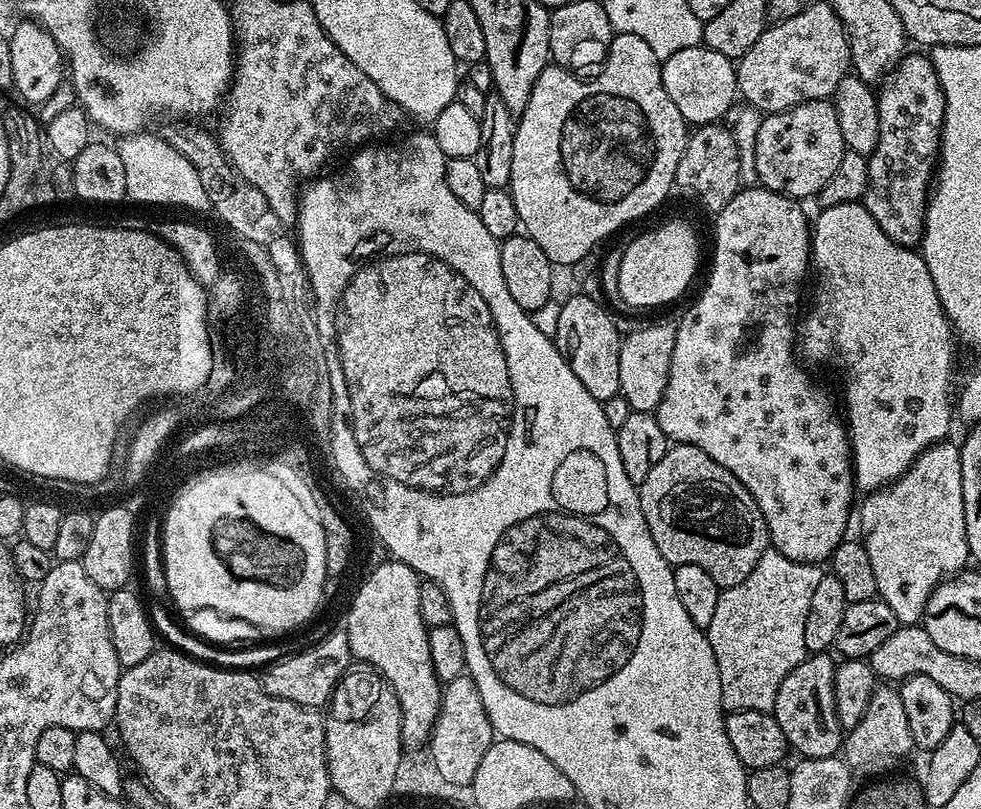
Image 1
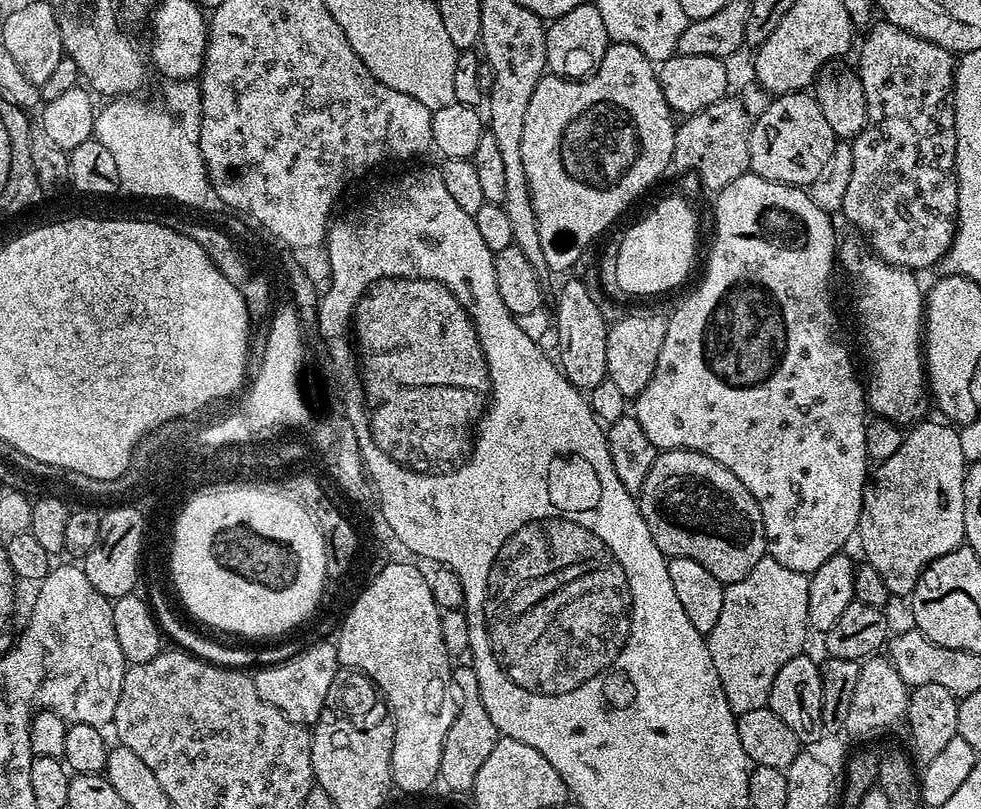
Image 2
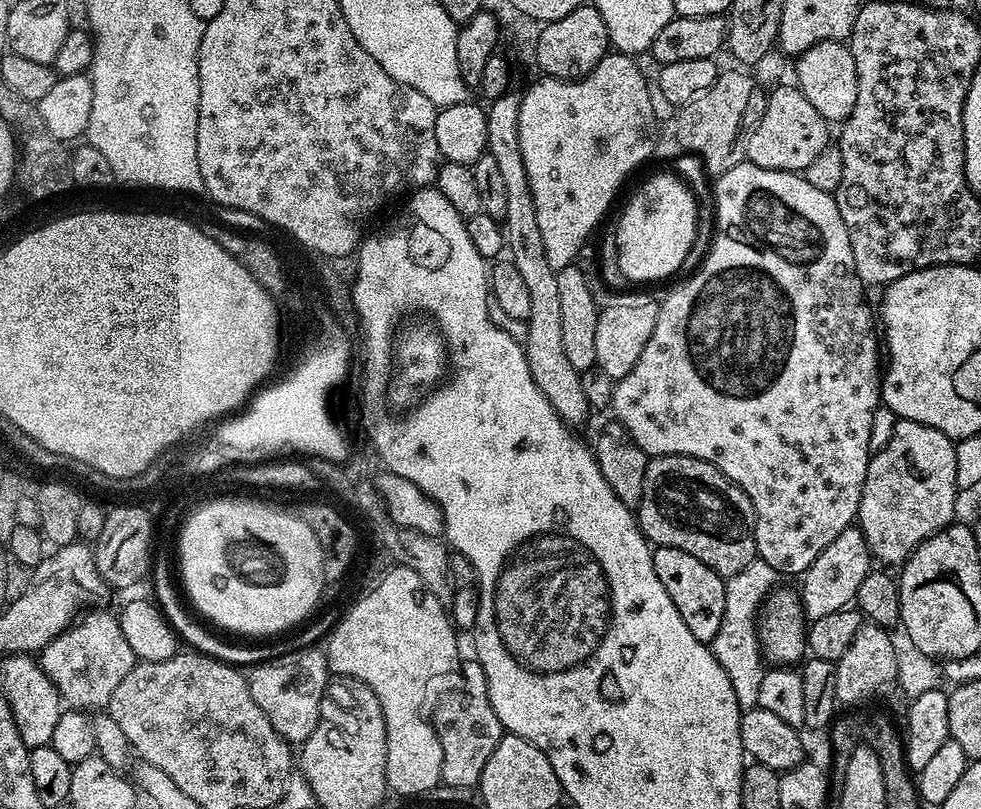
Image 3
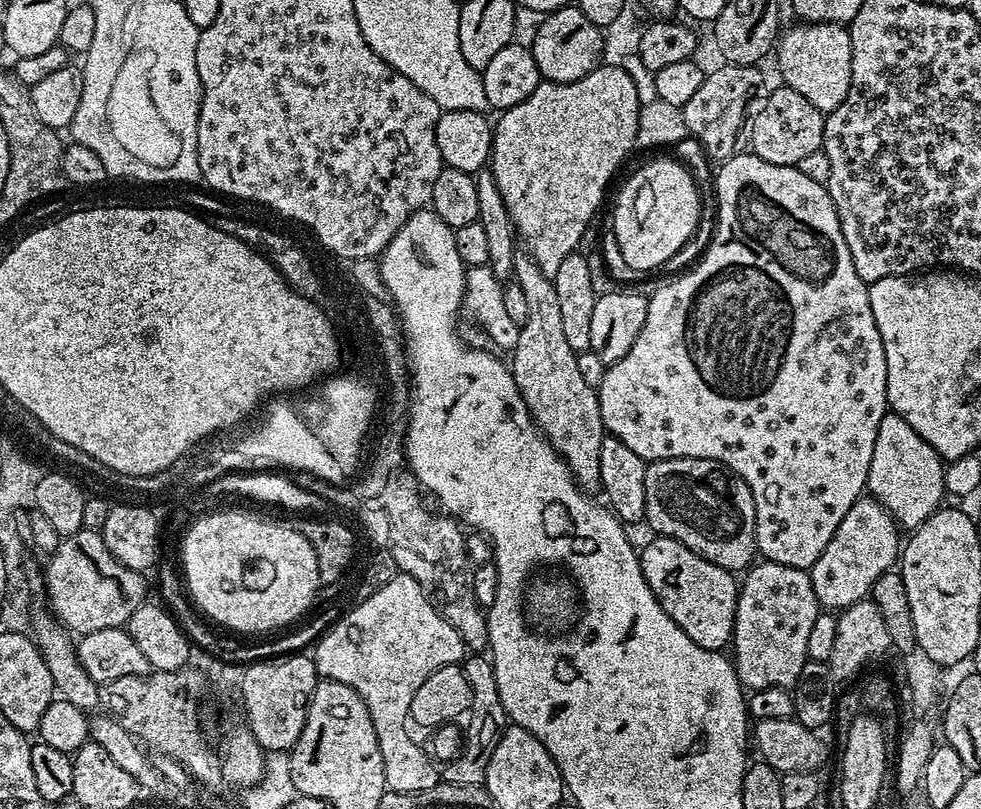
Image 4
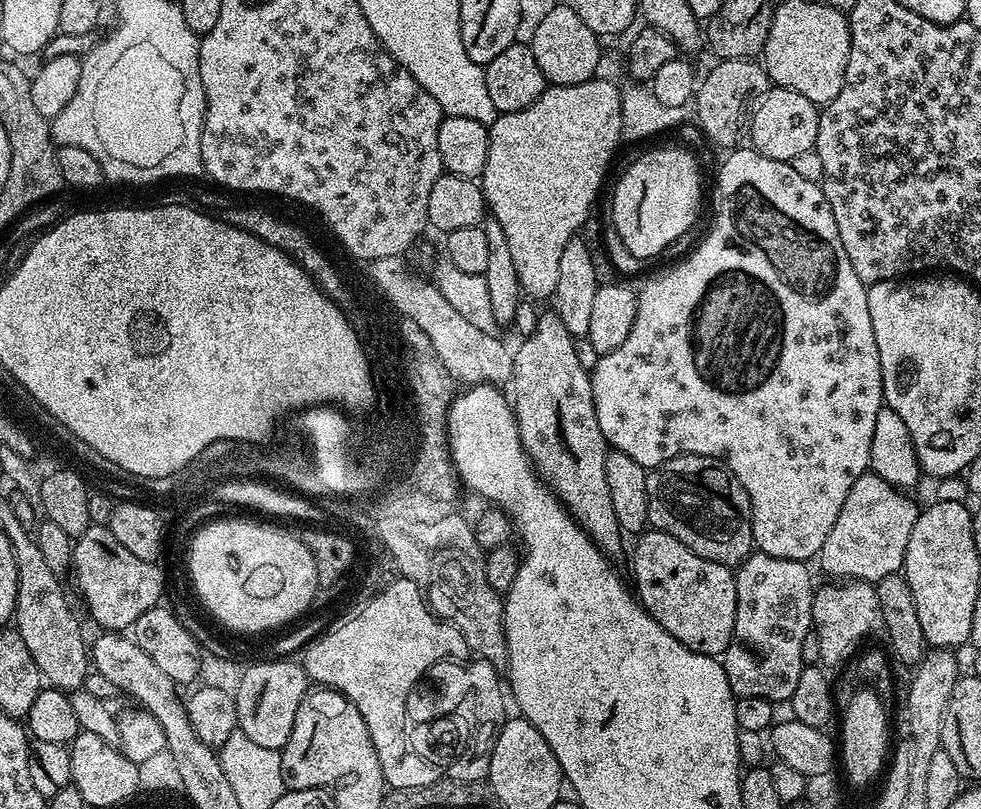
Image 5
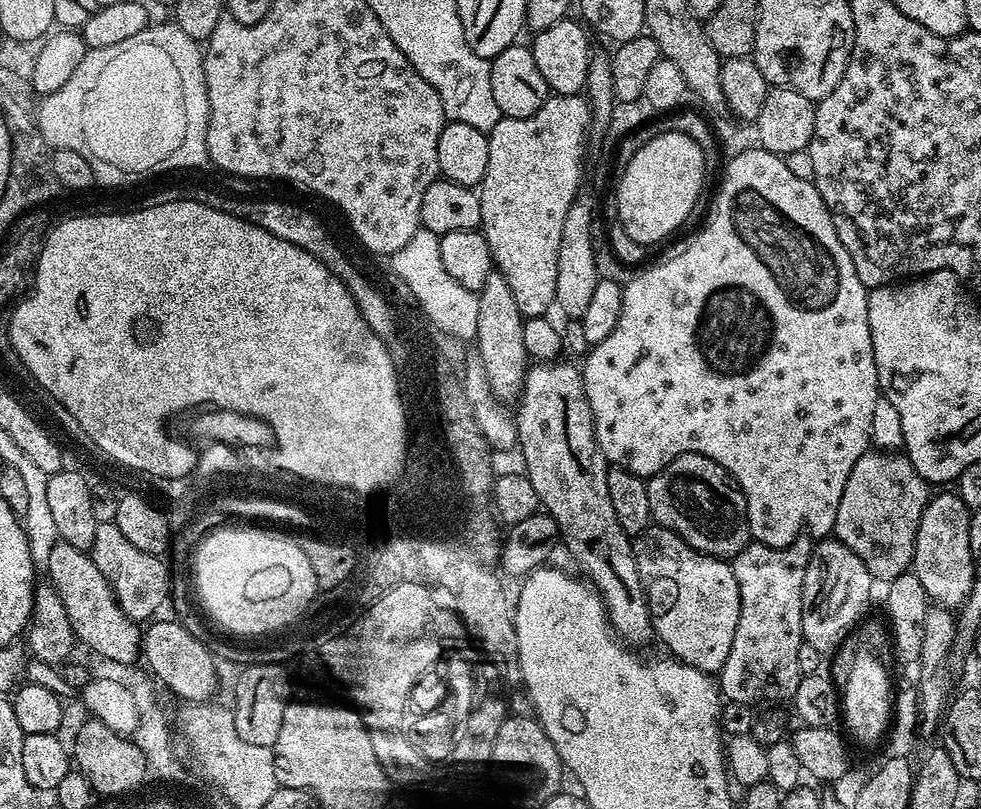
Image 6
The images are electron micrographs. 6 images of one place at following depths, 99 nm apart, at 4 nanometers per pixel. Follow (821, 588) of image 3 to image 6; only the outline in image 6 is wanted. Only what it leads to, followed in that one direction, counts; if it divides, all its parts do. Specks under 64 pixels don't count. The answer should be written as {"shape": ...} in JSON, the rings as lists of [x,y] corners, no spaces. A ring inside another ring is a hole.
{"shape":[[[869,450],[854,462],[854,470],[846,478],[846,490],[842,490],[842,502],[838,502],[835,539],[854,550],[877,581],[898,578],[911,569],[918,522],[929,499],[930,485],[914,470],[907,455]]]}

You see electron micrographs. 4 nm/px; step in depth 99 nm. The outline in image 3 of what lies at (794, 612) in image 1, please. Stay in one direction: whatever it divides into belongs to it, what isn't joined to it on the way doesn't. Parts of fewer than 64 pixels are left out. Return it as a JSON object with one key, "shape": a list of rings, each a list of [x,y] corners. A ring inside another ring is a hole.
{"shape":[[[757,558],[738,574],[727,577],[724,589],[726,590],[726,614],[722,614],[722,626],[718,626],[718,634],[710,647],[714,658],[726,670],[730,682],[734,686],[734,694],[738,698],[741,709],[747,710],[759,705],[760,687],[766,671],[766,661],[760,646],[760,629],[758,617],[762,605],[778,584],[778,574],[774,566],[770,566]]]}

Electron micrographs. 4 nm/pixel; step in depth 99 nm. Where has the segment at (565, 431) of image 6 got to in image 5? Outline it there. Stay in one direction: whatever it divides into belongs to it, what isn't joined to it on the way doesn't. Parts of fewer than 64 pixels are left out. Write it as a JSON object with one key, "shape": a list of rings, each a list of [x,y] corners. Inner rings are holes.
{"shape":[[[555,310],[541,311],[538,326],[534,326],[534,334],[523,337],[519,342],[520,349],[515,349],[512,358],[510,403],[516,414],[522,446],[540,479],[568,509],[568,515],[600,547],[605,556],[616,558],[624,548],[625,537],[620,531],[618,518],[614,518],[614,505],[610,503],[610,489],[606,483],[606,458],[610,449],[604,441],[602,428],[598,426],[590,372],[578,362],[577,355],[574,354],[574,338],[570,330],[562,326],[562,318],[558,318]]]}

